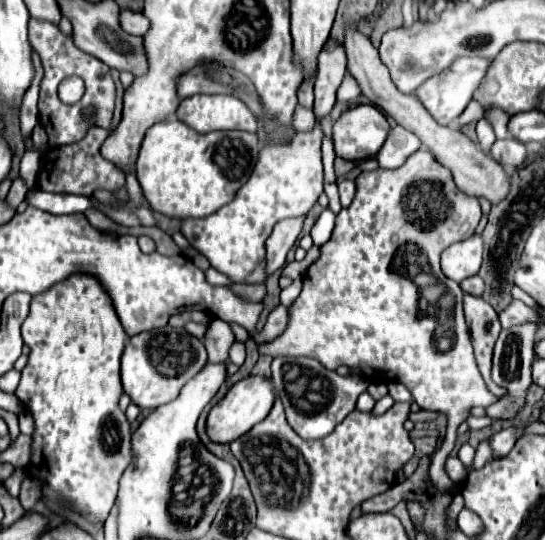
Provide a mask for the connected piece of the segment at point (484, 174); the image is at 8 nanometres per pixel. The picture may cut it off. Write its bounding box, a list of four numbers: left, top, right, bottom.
[343,24,509,204]

